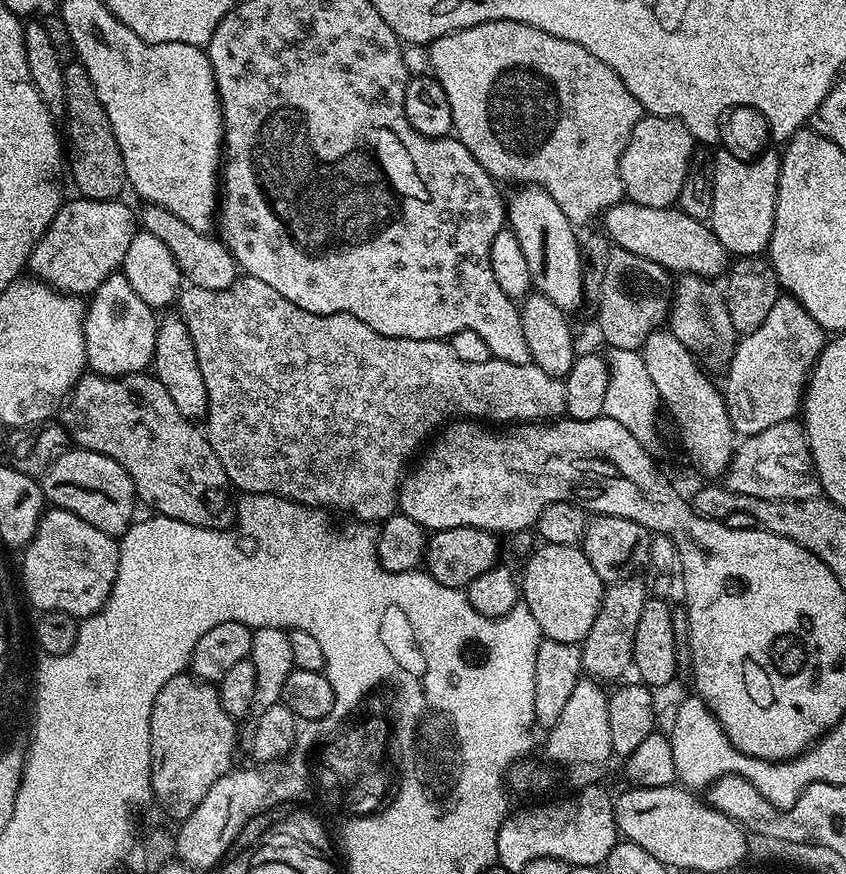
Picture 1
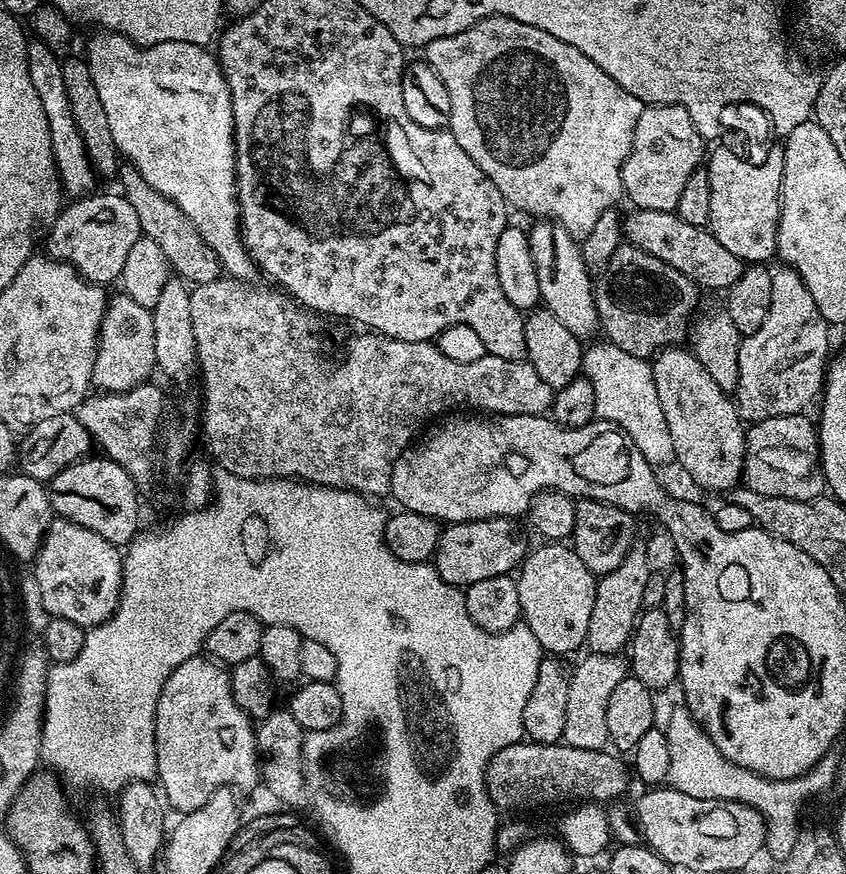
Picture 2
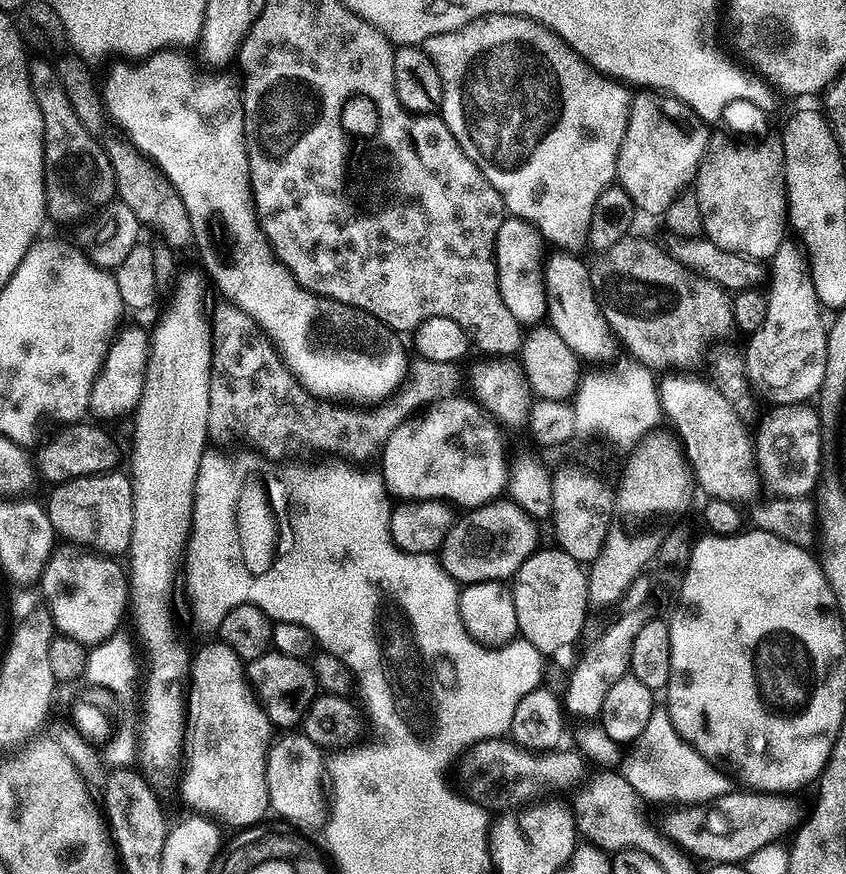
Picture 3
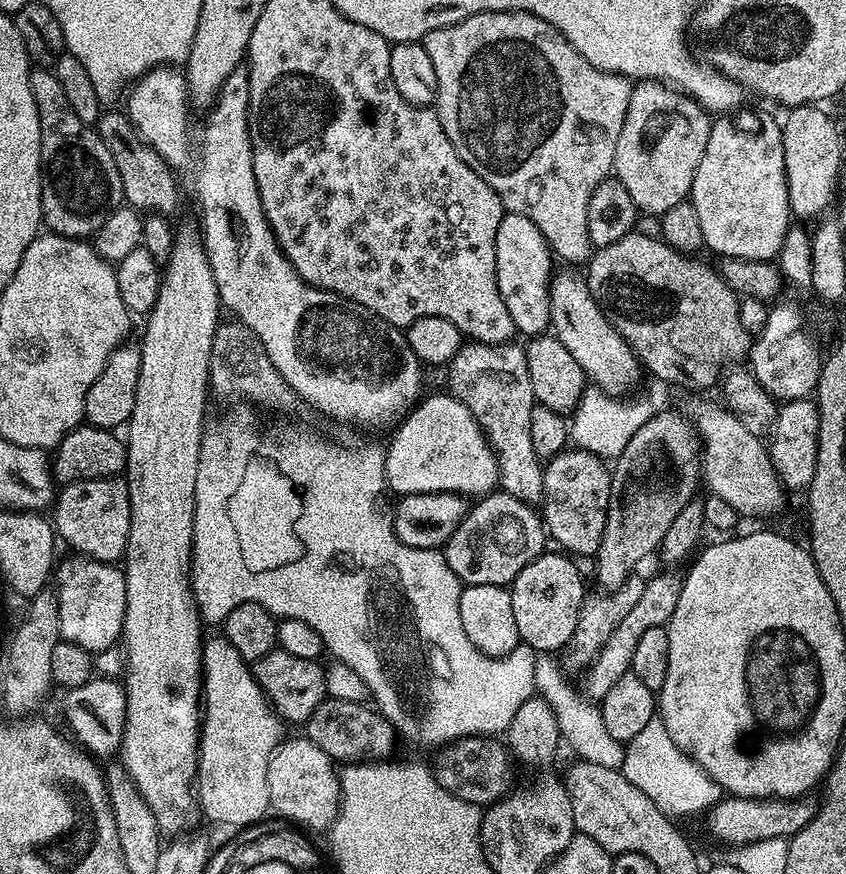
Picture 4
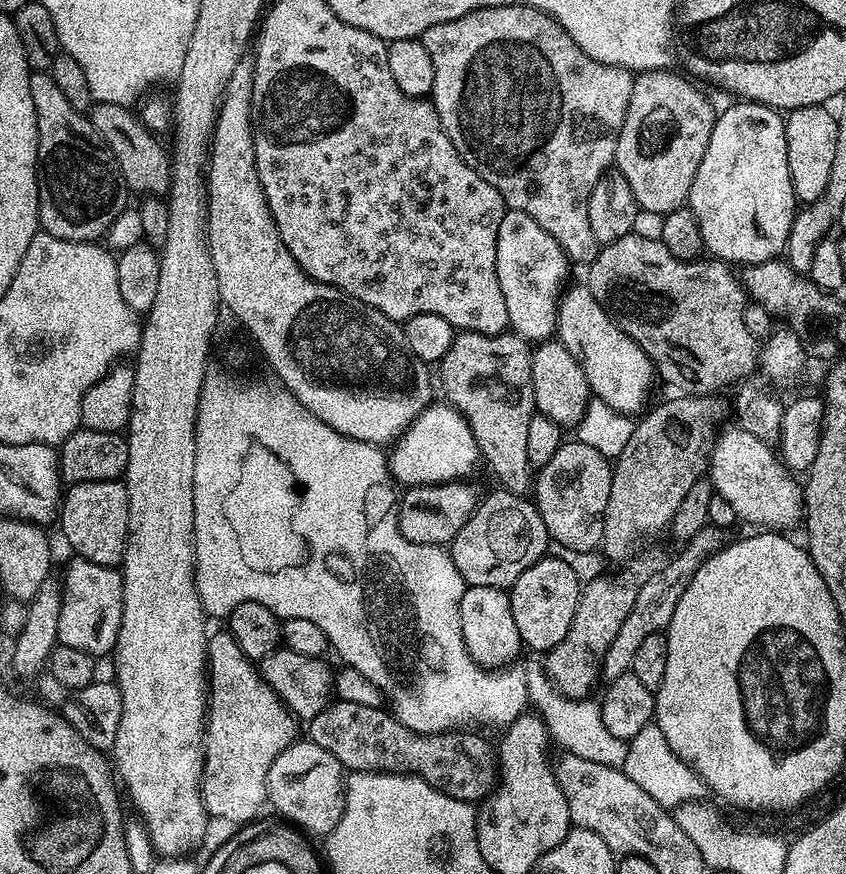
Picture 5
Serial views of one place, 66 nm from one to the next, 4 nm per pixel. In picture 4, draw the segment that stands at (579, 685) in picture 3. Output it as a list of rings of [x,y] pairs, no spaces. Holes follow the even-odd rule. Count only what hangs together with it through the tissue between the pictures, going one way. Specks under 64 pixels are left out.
[[[661,570],[652,580],[647,581],[641,598],[631,607],[630,614],[619,622],[614,634],[610,634],[610,638],[606,638],[596,660],[586,669],[586,675],[583,677],[583,679],[585,678],[584,688],[593,696],[588,695],[593,701],[603,700],[604,695],[610,690],[610,686],[614,686],[614,682],[618,682],[618,678],[629,675],[634,650],[638,646],[639,639],[642,638],[642,634],[646,634],[646,630],[667,625],[668,620],[674,614],[674,606],[678,606],[678,594],[682,594],[683,585],[684,577],[676,570]]]

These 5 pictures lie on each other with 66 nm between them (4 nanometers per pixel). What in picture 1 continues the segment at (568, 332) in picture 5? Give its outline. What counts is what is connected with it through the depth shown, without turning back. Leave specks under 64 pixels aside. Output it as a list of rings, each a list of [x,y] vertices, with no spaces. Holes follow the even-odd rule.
[[[520,186],[506,200],[506,224],[518,238],[526,266],[530,266],[530,278],[535,291],[540,292],[554,306],[575,314],[580,304],[585,303],[582,286],[582,262],[580,261],[580,240],[577,229],[558,210],[558,202],[550,198],[541,188]]]

